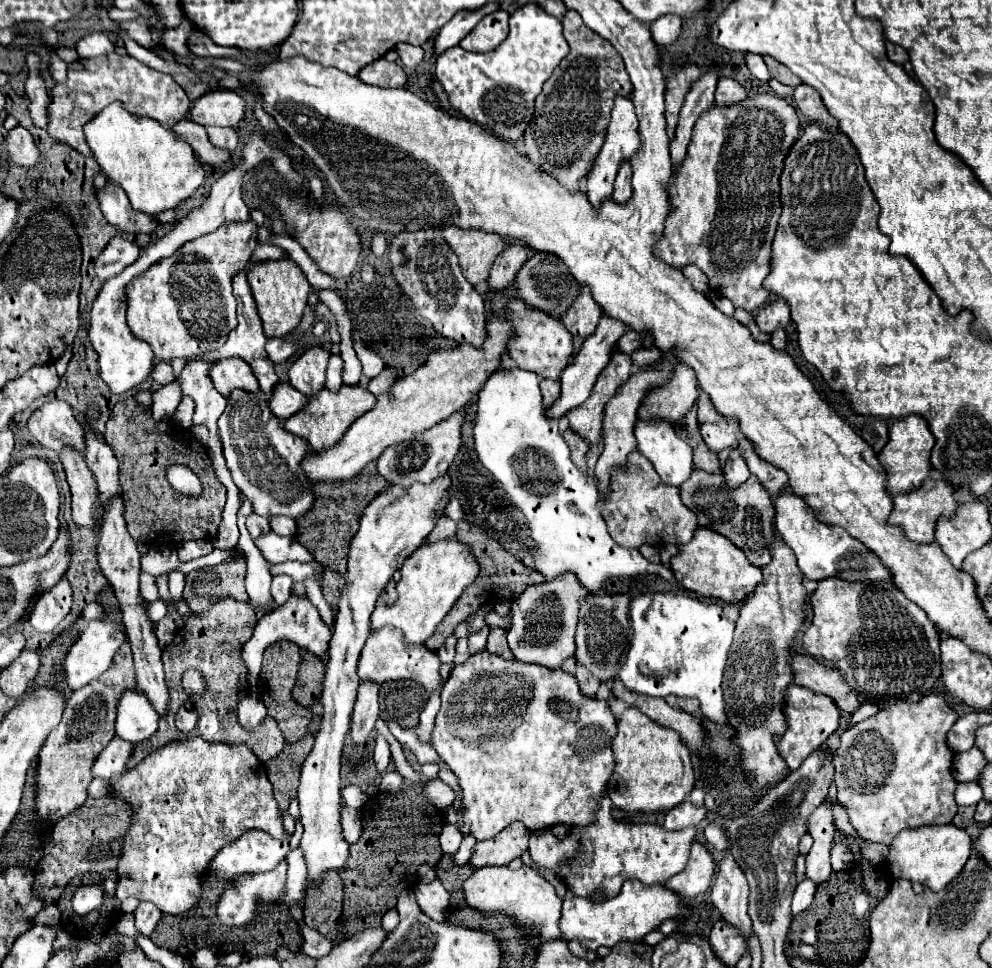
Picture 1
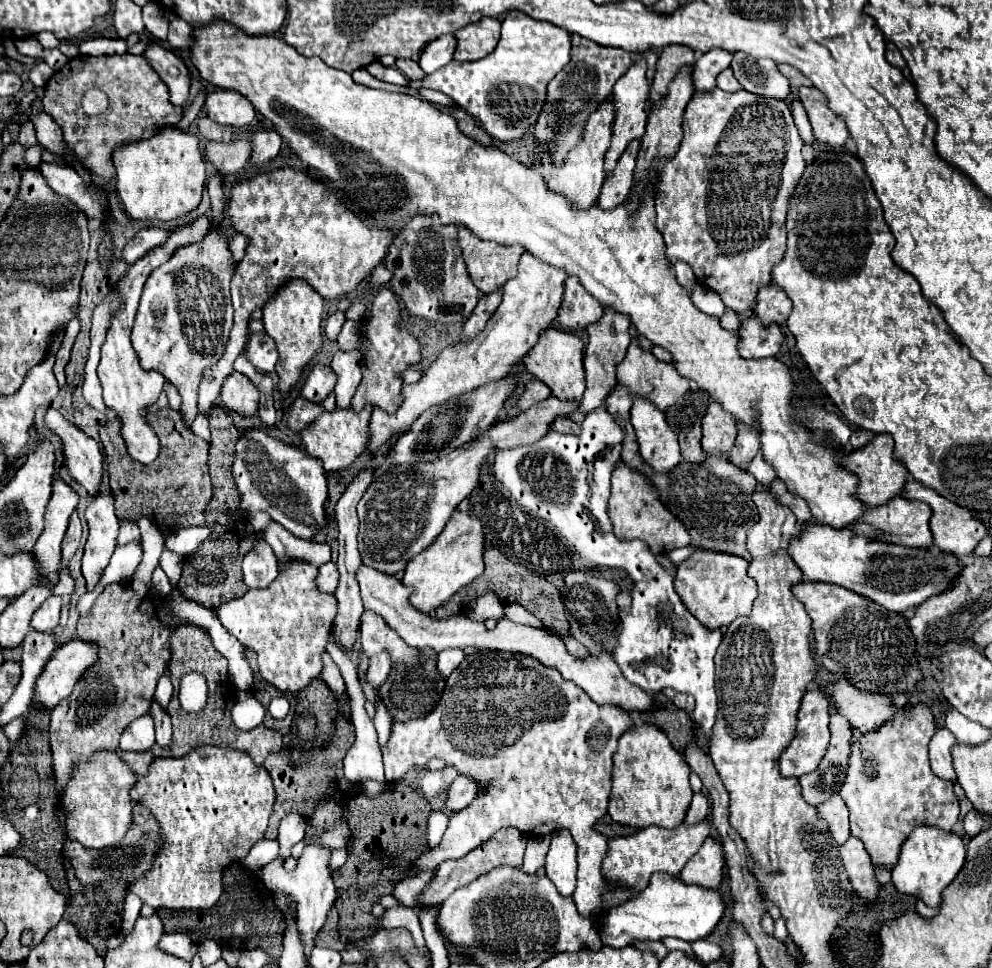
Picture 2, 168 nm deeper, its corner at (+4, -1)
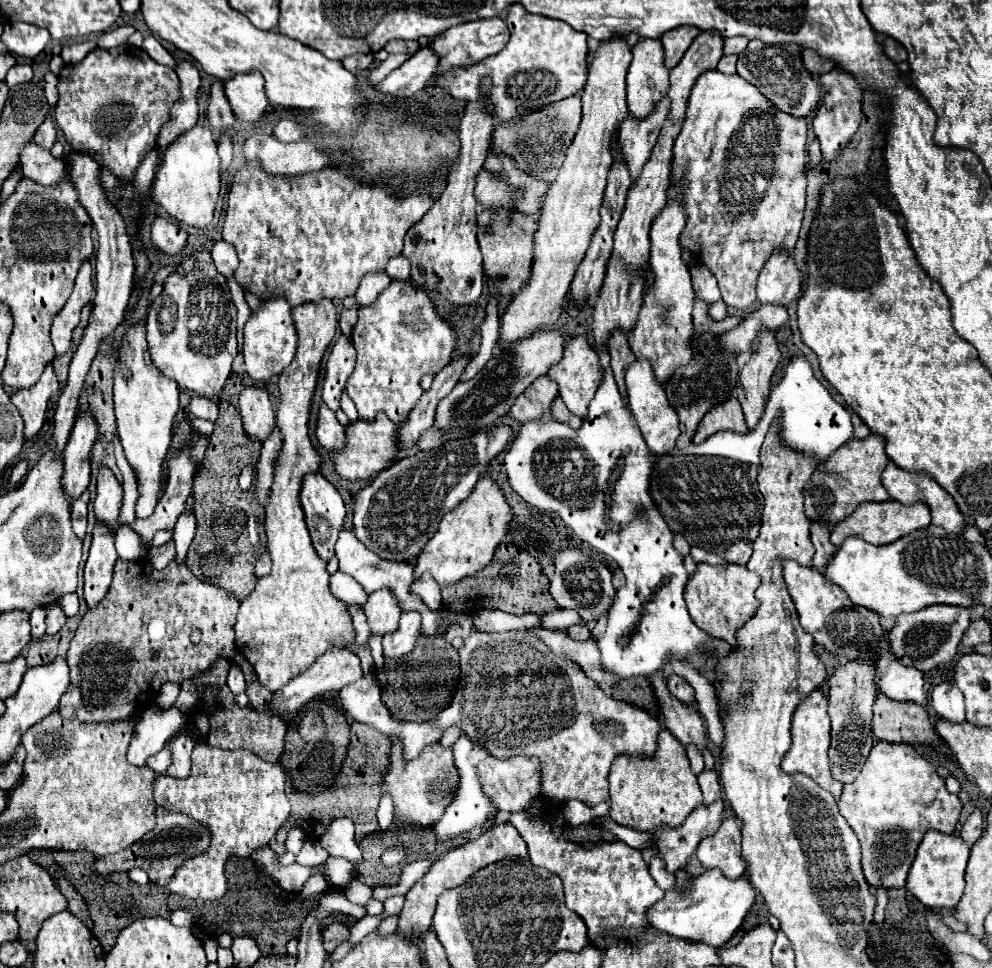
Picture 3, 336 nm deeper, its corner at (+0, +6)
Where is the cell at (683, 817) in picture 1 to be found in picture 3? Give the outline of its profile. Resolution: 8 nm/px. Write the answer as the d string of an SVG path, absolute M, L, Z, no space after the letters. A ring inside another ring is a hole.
M704 770L698 776L698 784L702 788L704 794L704 806L710 806L712 802L722 798L722 786L720 786L720 776L716 774L716 770Z

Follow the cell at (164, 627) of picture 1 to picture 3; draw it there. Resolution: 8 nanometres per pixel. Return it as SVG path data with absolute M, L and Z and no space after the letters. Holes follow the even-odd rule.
M165 682L160 688L160 694L156 698L160 708L172 708L176 704L178 692L180 692L181 684L175 682Z

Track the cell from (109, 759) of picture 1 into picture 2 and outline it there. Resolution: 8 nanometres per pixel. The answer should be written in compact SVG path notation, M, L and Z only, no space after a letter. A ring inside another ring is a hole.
M126 753L126 755L122 755L122 759L128 763L128 767L134 773L144 777L144 775L148 775L148 767L152 765L154 755L152 753Z

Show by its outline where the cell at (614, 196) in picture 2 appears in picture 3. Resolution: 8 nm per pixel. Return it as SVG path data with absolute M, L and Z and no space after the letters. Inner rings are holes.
M662 98L650 116L646 116L644 120L634 120L632 116L628 116L626 122L620 126L618 150L622 154L624 164L628 166L632 180L640 176L644 162L650 158L652 144L658 138L666 114L668 114L668 98Z

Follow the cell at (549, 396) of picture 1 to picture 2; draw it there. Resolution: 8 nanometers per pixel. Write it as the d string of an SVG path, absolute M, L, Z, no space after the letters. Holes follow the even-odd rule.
M530 379L530 381L524 385L524 393L518 397L516 405L518 405L520 411L526 411L526 409L530 409L532 405L536 405L538 401L544 401L544 399L548 399L548 397L550 397L550 389L548 389L542 381Z

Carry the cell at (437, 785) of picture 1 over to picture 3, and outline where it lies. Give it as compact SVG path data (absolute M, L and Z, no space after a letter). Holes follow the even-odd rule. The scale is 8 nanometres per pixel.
M488 756L486 760L482 760L476 766L476 772L478 772L478 780L482 784L482 790L492 798L494 806L500 810L506 810L506 812L524 810L528 800L534 798L536 790L540 788L540 766L534 758L516 756L516 758L498 760L498 758Z

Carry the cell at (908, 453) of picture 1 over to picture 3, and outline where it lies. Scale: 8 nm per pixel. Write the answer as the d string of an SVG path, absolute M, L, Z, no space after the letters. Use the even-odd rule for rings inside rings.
M870 434L864 440L850 438L840 450L836 450L826 462L820 462L804 486L804 506L810 520L840 522L848 518L862 502L884 502L890 500L890 494L882 486L882 472L888 466L890 458L886 454L884 436Z

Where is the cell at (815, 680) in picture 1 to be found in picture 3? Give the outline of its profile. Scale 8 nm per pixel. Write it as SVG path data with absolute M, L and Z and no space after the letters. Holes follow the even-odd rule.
M880 690L876 694L872 734L886 742L924 742L936 744L938 734L934 732L928 712L916 702L894 702Z

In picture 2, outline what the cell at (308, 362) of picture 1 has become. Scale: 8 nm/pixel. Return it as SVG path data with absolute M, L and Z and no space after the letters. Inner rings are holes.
M314 365L306 385L302 387L302 397L312 401L312 403L322 403L336 385L336 373L332 371L330 365Z

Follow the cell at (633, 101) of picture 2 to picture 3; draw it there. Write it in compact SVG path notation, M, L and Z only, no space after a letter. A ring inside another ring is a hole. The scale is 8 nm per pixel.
M640 40L636 48L632 48L632 62L628 68L626 84L628 84L628 112L632 118L642 120L648 116L648 112L654 110L656 102L662 100L668 92L668 70L664 68L664 52L660 46L660 40Z

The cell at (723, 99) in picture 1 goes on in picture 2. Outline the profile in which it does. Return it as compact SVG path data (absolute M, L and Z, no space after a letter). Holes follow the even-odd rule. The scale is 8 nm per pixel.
M724 69L724 71L716 77L716 85L718 85L722 91L738 91L738 89L742 89L740 83L734 79L732 69Z

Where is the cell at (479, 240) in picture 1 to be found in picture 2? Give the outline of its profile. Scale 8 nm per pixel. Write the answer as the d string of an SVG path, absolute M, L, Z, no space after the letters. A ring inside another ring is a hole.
M460 227L460 247L474 285L484 293L500 289L508 279L516 275L516 265L524 249L520 245L498 245L484 241L468 229Z

